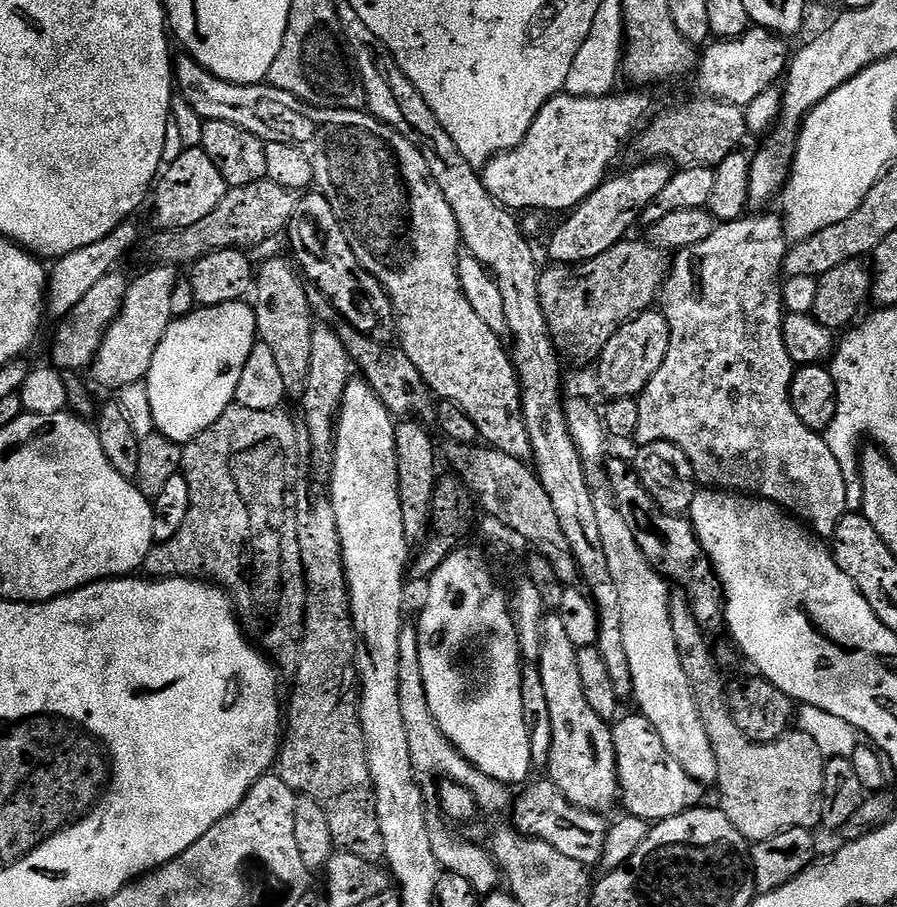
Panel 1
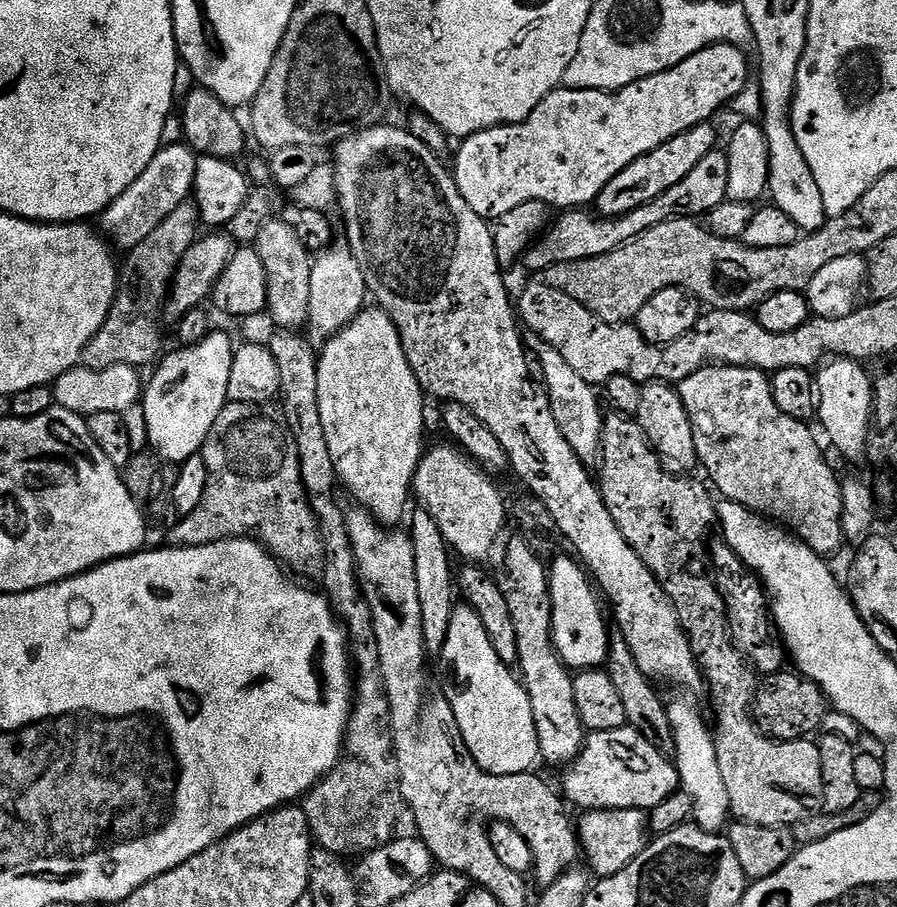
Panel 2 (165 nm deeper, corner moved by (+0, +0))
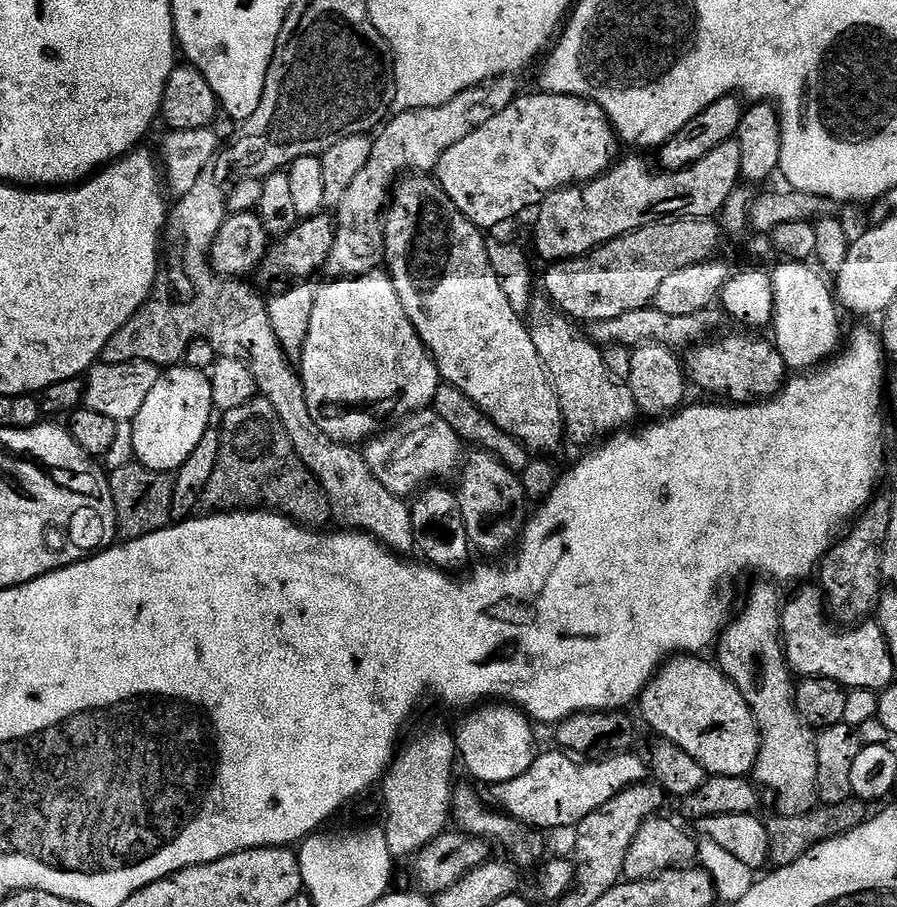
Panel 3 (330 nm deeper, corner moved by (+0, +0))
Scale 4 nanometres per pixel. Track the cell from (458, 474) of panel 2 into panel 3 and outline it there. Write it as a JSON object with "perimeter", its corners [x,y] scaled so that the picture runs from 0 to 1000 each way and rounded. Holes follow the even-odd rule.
{"perimeter":[[[484,452],[462,454],[449,464],[452,481],[437,494],[433,503],[433,490],[428,483],[416,483],[409,486],[405,495],[412,518],[417,518],[417,527],[435,540],[435,545],[458,548],[469,538],[483,531],[498,530],[498,525],[507,526],[520,503],[520,494],[513,481],[506,479],[503,470],[488,461]]]}

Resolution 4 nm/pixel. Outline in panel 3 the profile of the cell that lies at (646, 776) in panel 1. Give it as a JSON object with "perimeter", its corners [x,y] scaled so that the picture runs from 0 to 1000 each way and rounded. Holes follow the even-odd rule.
{"perimeter":[[[628,827],[614,828],[603,828],[591,846],[582,853],[577,853],[577,858],[573,858],[569,862],[547,865],[543,870],[544,875],[542,874],[543,885],[552,889],[561,899],[579,904],[581,908],[588,908],[594,915],[608,915],[606,913],[634,913],[638,915],[650,906],[654,899],[667,893],[667,889],[676,889],[676,884],[680,884],[680,880],[685,880],[693,871],[708,864],[719,863],[725,851],[724,843],[719,839],[717,842],[711,835],[705,834],[703,828],[682,831],[677,836],[660,836],[654,840],[648,840]]]}

